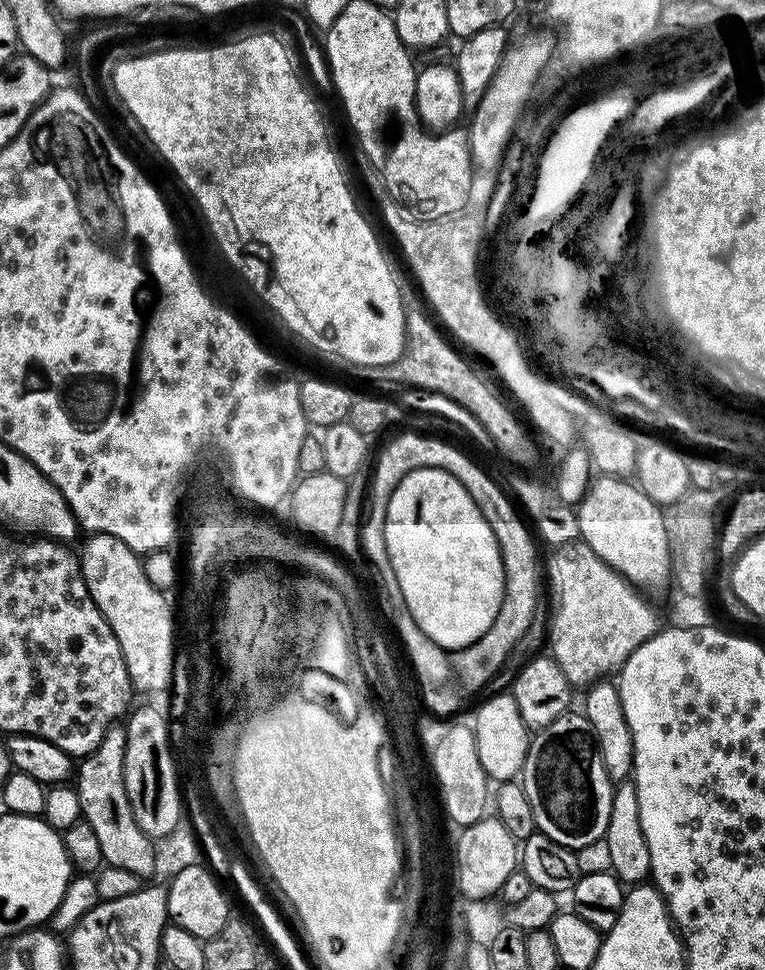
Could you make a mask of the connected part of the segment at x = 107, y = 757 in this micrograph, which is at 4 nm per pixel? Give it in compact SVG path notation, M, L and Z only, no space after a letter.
M113 726L106 730L102 742L89 756L78 764L80 781L74 784L80 794L80 810L83 823L98 837L104 855L104 864L113 868L128 870L130 874L147 878L156 872L156 844L153 837L146 835L134 818L126 786L120 780L124 776L124 764L120 761L120 746L128 741L128 730L124 726Z

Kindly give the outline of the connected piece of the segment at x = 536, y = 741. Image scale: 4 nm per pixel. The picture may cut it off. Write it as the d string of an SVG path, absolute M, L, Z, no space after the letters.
M565 714L559 716L550 726L539 729L529 739L524 767L518 776L526 790L526 798L530 798L530 810L534 810L536 827L546 833L554 842L573 850L588 848L609 835L608 823L614 820L612 815L612 798L614 795L613 781L608 779L602 766L597 749L594 747L594 737L588 727L588 717L583 714Z

